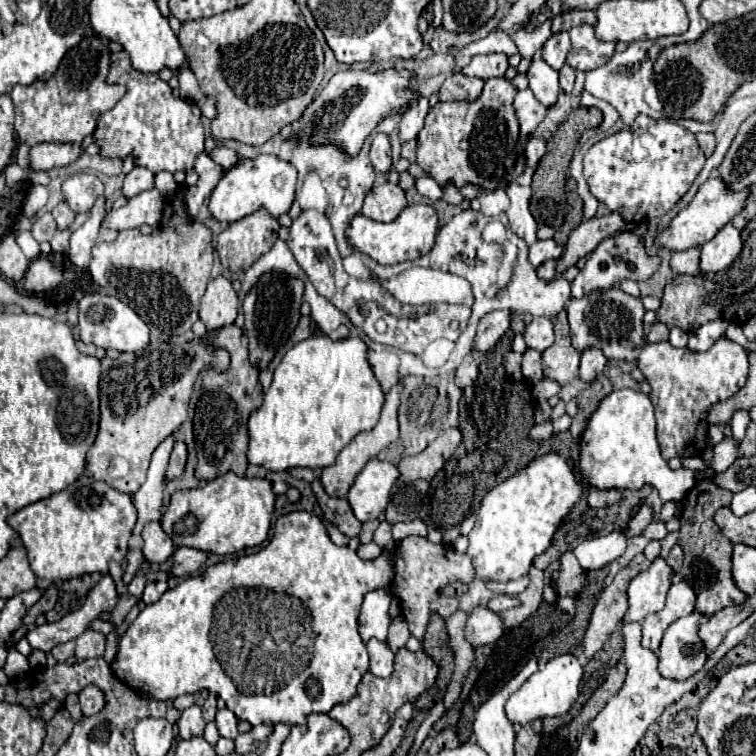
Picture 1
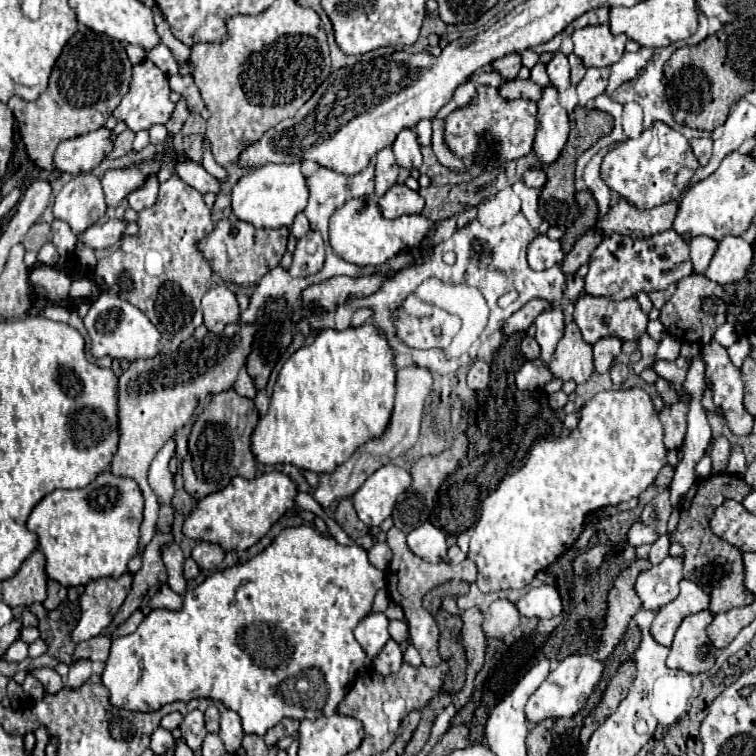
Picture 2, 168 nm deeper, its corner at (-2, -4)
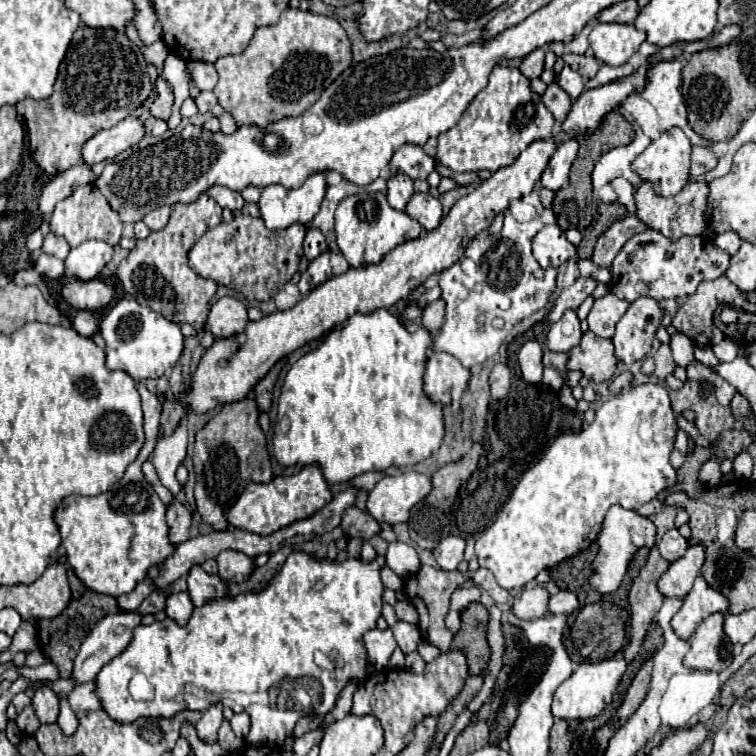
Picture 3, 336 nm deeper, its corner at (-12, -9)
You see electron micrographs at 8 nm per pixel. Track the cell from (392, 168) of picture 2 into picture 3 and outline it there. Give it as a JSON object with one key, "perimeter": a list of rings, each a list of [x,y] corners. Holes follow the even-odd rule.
{"perimeter":[[[396,172],[388,178],[388,202],[392,208],[396,210],[404,210],[408,198],[414,194],[414,188],[412,188],[412,180],[404,174],[404,172]]]}

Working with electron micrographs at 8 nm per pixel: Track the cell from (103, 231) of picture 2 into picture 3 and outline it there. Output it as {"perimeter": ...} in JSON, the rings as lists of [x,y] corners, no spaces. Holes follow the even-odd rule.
{"perimeter":[[[88,240],[78,248],[72,248],[66,258],[66,276],[92,280],[114,256],[114,246],[104,240]]]}

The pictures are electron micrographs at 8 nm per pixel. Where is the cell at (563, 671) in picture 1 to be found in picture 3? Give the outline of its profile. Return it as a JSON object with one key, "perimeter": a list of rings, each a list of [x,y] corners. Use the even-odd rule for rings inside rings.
{"perimeter":[[[606,658],[600,662],[582,662],[570,678],[566,678],[558,690],[554,692],[554,702],[552,702],[552,716],[554,718],[564,718],[564,720],[586,720],[598,716],[604,706],[612,700],[612,694],[626,672],[626,662],[624,658]]]}

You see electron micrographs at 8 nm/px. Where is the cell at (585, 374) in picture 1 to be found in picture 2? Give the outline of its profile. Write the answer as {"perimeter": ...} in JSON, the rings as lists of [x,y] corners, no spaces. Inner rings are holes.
{"perimeter":[[[608,335],[608,337],[602,337],[600,341],[594,343],[594,365],[596,365],[596,371],[598,373],[604,373],[612,367],[614,359],[620,355],[620,349],[622,349],[622,339],[614,337],[614,335]]]}

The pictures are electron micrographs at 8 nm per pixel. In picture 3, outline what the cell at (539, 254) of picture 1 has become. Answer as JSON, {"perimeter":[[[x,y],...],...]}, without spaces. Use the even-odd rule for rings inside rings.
{"perimeter":[[[544,226],[532,240],[532,252],[538,264],[546,268],[560,268],[570,256],[576,256],[574,244],[570,244],[564,232],[556,226]]]}

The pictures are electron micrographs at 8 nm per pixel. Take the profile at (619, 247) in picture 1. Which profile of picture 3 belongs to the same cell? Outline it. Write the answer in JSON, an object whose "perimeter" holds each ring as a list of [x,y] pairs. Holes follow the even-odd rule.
{"perimeter":[[[646,230],[634,234],[614,258],[610,268],[610,292],[620,300],[634,302],[642,296],[650,296],[654,300],[664,298],[684,298],[696,292],[696,286],[704,280],[716,280],[724,274],[730,264],[730,256],[722,250],[716,250],[710,236],[684,236],[676,242],[656,234],[654,230]]]}

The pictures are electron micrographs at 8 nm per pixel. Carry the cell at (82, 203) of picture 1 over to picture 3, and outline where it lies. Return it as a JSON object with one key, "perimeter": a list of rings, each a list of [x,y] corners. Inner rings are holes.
{"perimeter":[[[86,184],[86,186],[78,186],[66,200],[56,204],[52,218],[50,218],[50,230],[54,234],[66,238],[72,248],[80,246],[82,242],[86,242],[90,238],[100,238],[100,240],[106,240],[108,244],[116,246],[122,238],[122,220],[112,210],[108,200],[104,198],[104,194],[96,188],[96,184]]]}

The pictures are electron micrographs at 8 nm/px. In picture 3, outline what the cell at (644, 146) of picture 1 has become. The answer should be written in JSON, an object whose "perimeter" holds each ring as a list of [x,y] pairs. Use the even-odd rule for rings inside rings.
{"perimeter":[[[670,128],[666,130],[658,140],[654,140],[634,162],[632,162],[632,170],[644,180],[652,184],[654,194],[664,196],[664,198],[672,198],[674,194],[678,194],[690,178],[690,152],[692,152],[692,144],[686,138],[686,134],[680,128]]]}

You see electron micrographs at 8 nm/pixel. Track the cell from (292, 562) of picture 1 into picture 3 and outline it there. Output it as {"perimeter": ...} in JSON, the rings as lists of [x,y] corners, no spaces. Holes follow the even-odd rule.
{"perimeter":[[[292,550],[282,566],[282,570],[278,574],[274,574],[274,578],[266,584],[266,588],[262,588],[260,592],[246,592],[246,594],[238,594],[238,596],[232,596],[232,598],[214,598],[210,602],[206,602],[204,606],[200,608],[194,608],[194,614],[190,616],[188,624],[186,626],[178,626],[172,618],[166,618],[162,622],[154,622],[150,626],[136,626],[134,630],[134,638],[130,640],[128,648],[118,654],[114,660],[110,660],[104,670],[100,670],[100,674],[96,676],[96,694],[104,706],[104,710],[110,714],[110,718],[114,718],[116,722],[134,722],[136,718],[140,716],[148,716],[148,718],[172,718],[176,712],[180,710],[200,710],[204,712],[208,706],[212,704],[224,704],[228,708],[232,708],[234,712],[246,712],[250,718],[252,718],[252,734],[246,736],[246,744],[250,746],[270,746],[270,748],[280,748],[284,744],[284,740],[288,736],[292,736],[292,728],[294,724],[304,718],[304,716],[312,716],[312,714],[322,714],[326,716],[328,712],[334,710],[334,704],[342,692],[342,688],[348,684],[348,682],[364,682],[368,678],[368,656],[366,656],[366,650],[364,650],[364,640],[362,636],[376,628],[376,620],[382,612],[382,580],[380,580],[380,570],[384,566],[384,558],[382,556],[376,556],[376,560],[372,562],[364,562],[360,558],[346,558],[342,562],[336,562],[336,560],[328,560],[328,558],[320,558],[320,556],[314,556],[314,554],[308,554],[304,550]],[[320,650],[324,654],[332,654],[336,652],[340,658],[342,658],[342,664],[334,666],[332,670],[324,670],[324,668],[318,668],[314,664],[314,652]],[[142,672],[144,676],[148,676],[148,682],[152,684],[152,698],[150,700],[134,700],[132,694],[130,694],[130,680],[134,674]],[[186,684],[192,684],[200,690],[204,690],[208,696],[208,700],[204,698],[198,698],[196,694],[184,690]]]}

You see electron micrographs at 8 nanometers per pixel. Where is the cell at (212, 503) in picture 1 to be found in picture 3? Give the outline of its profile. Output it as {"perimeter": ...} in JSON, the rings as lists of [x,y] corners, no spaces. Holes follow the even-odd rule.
{"perimeter":[[[314,464],[314,466],[306,466],[302,468],[302,472],[294,474],[294,476],[278,476],[268,484],[254,484],[250,482],[242,496],[236,500],[236,504],[226,510],[226,522],[232,528],[238,530],[246,530],[258,536],[270,536],[272,532],[300,520],[300,518],[308,518],[312,516],[316,510],[320,510],[326,502],[330,502],[332,494],[328,490],[328,484],[322,476],[322,470]]]}

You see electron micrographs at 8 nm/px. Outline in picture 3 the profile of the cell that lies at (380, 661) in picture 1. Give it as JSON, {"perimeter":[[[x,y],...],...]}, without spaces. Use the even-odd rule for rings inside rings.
{"perimeter":[[[398,620],[398,624],[392,628],[392,632],[404,654],[410,654],[416,650],[416,646],[420,642],[420,632],[418,632],[416,624],[406,624],[406,622]]]}

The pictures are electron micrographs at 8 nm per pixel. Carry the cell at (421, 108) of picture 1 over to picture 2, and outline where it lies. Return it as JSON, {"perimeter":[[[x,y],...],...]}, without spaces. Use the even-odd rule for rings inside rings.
{"perimeter":[[[404,129],[398,133],[396,141],[392,143],[392,151],[396,157],[396,163],[408,171],[412,169],[420,169],[422,165],[422,153],[420,153],[420,145],[416,141],[416,133],[414,129]]]}

